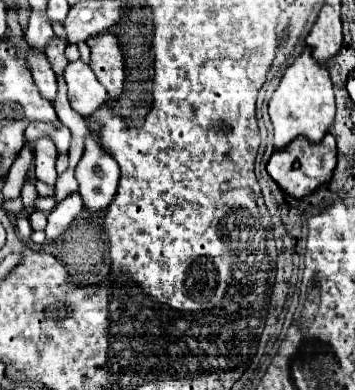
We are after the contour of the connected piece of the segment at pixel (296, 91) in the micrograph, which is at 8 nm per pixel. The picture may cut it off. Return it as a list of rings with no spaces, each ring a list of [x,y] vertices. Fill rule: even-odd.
[[[309,46],[301,52],[299,58],[285,70],[281,84],[277,86],[271,102],[269,102],[269,116],[275,128],[275,148],[287,146],[297,136],[305,136],[311,142],[319,142],[327,134],[335,118],[335,96],[327,66],[317,62],[311,56]]]

